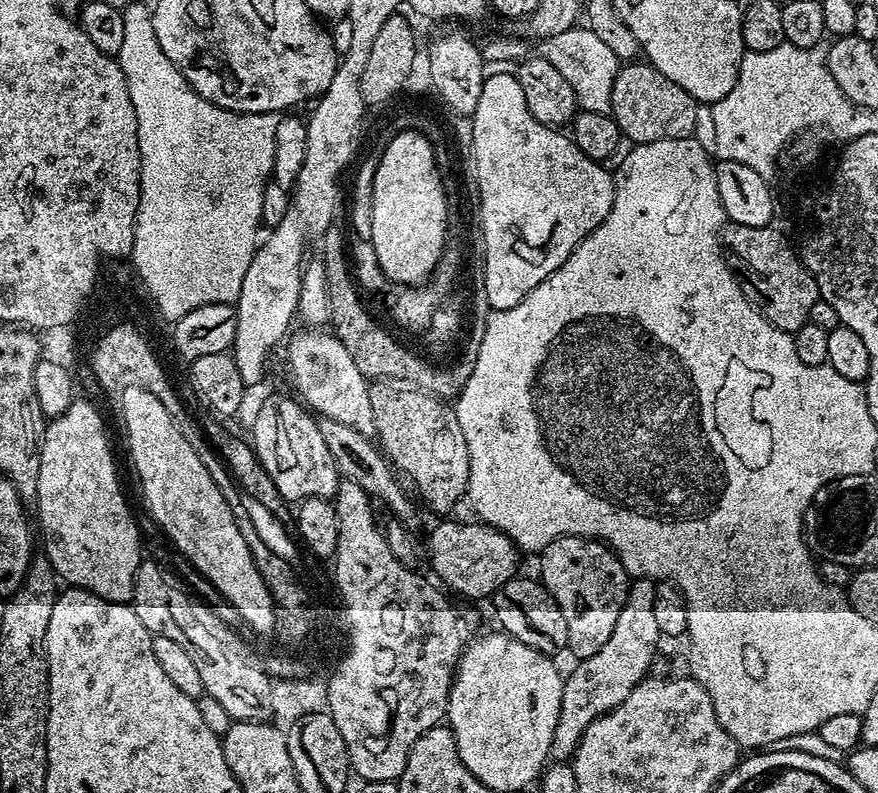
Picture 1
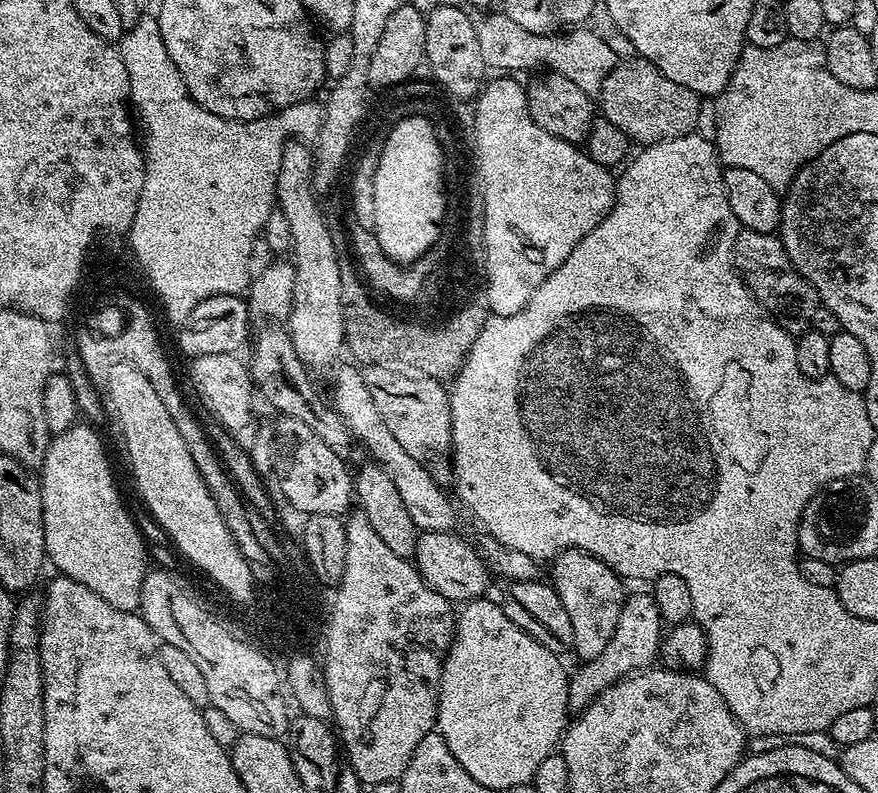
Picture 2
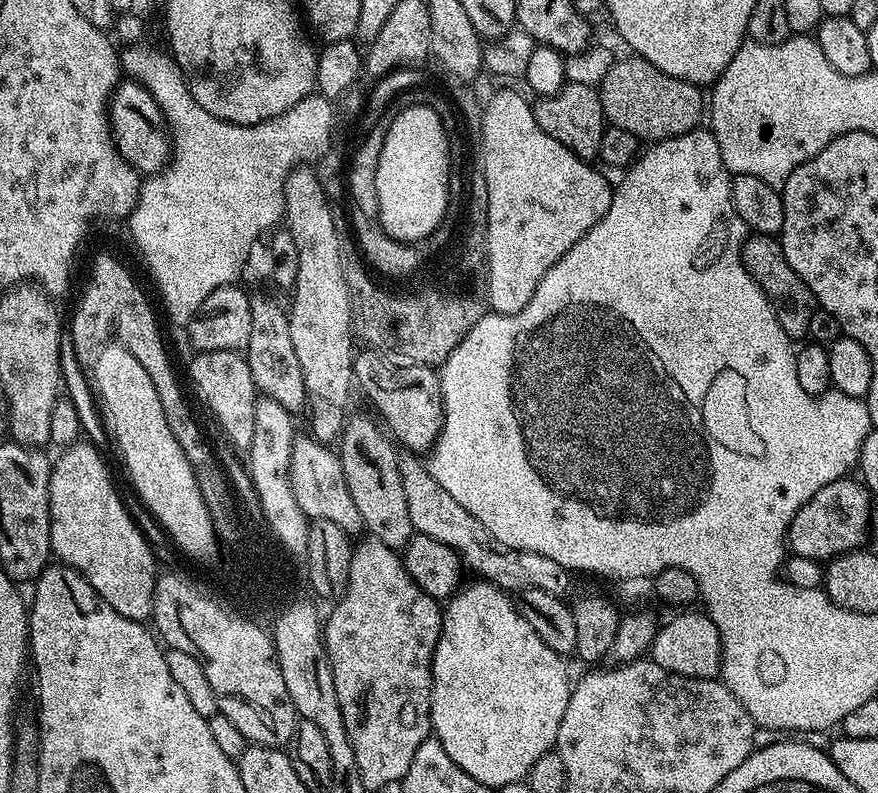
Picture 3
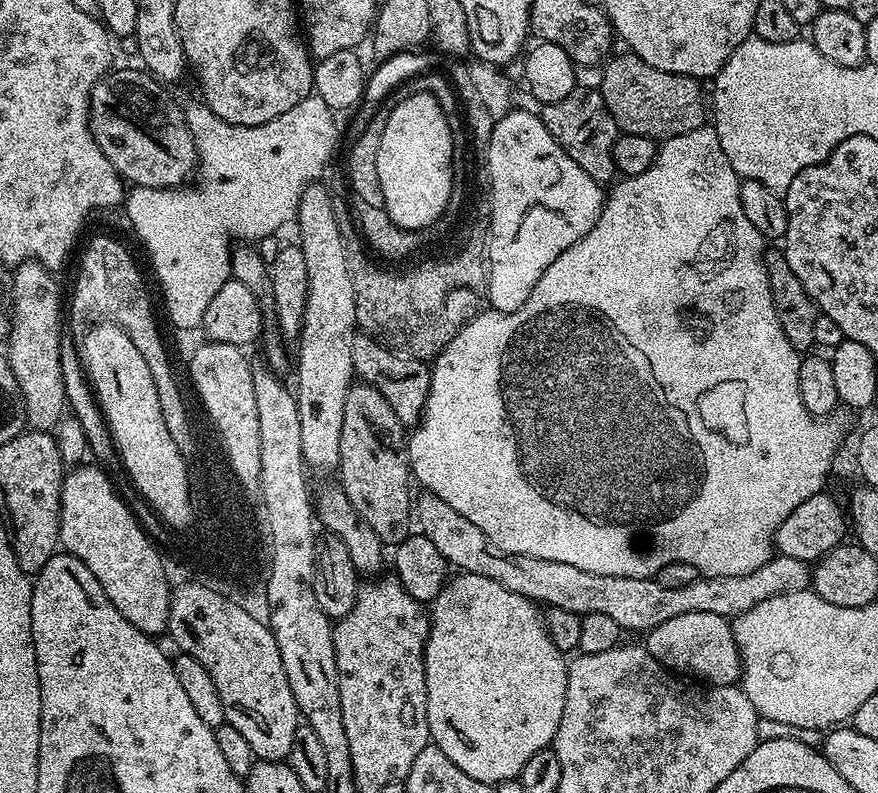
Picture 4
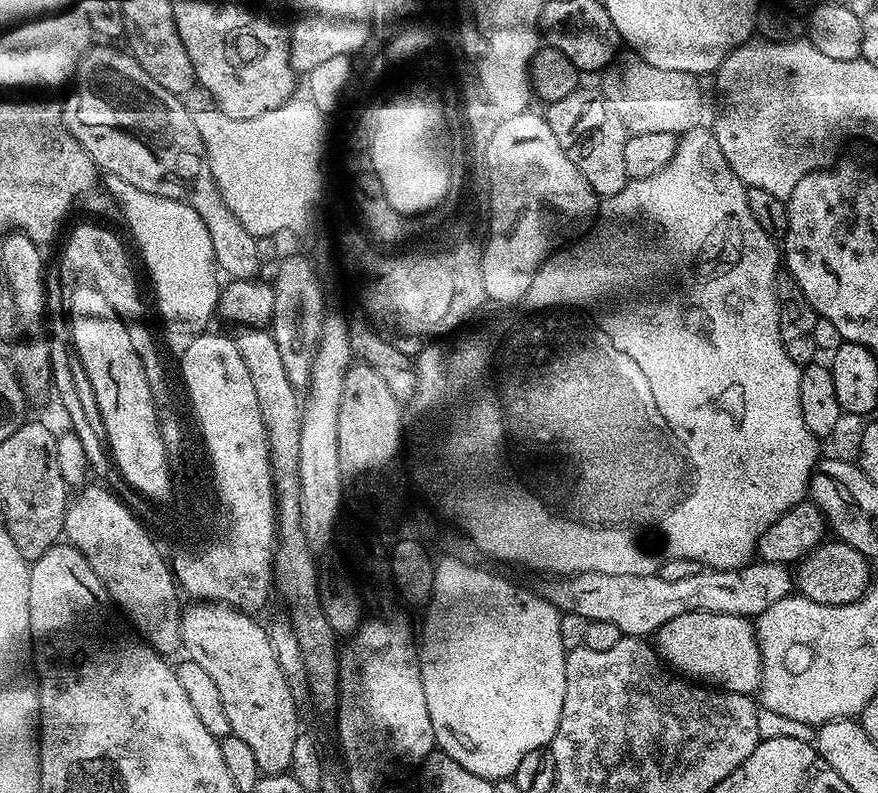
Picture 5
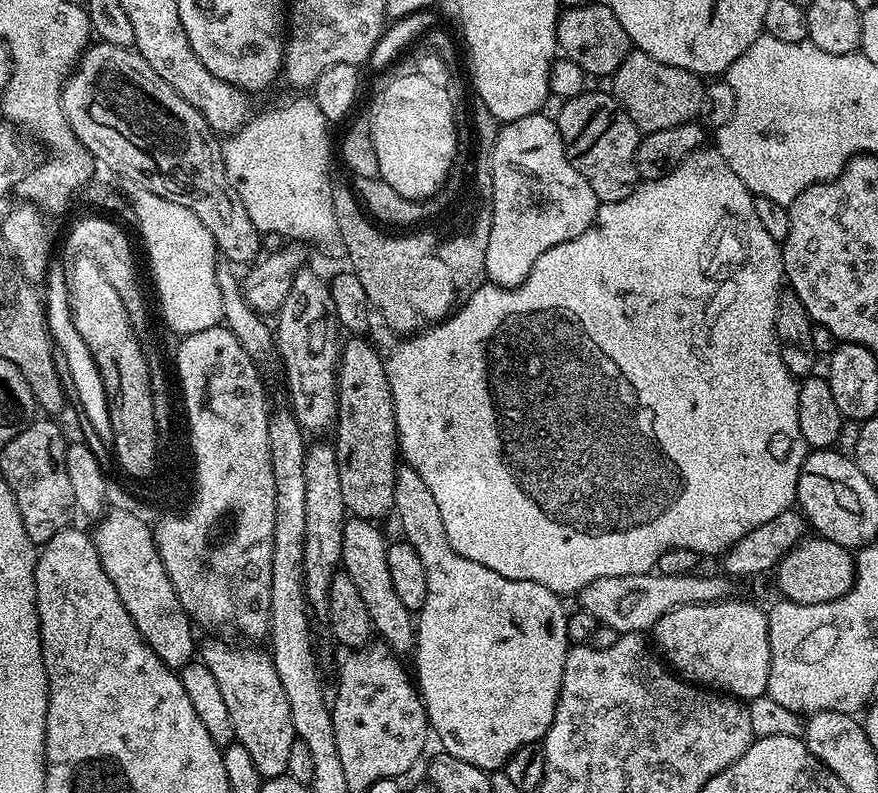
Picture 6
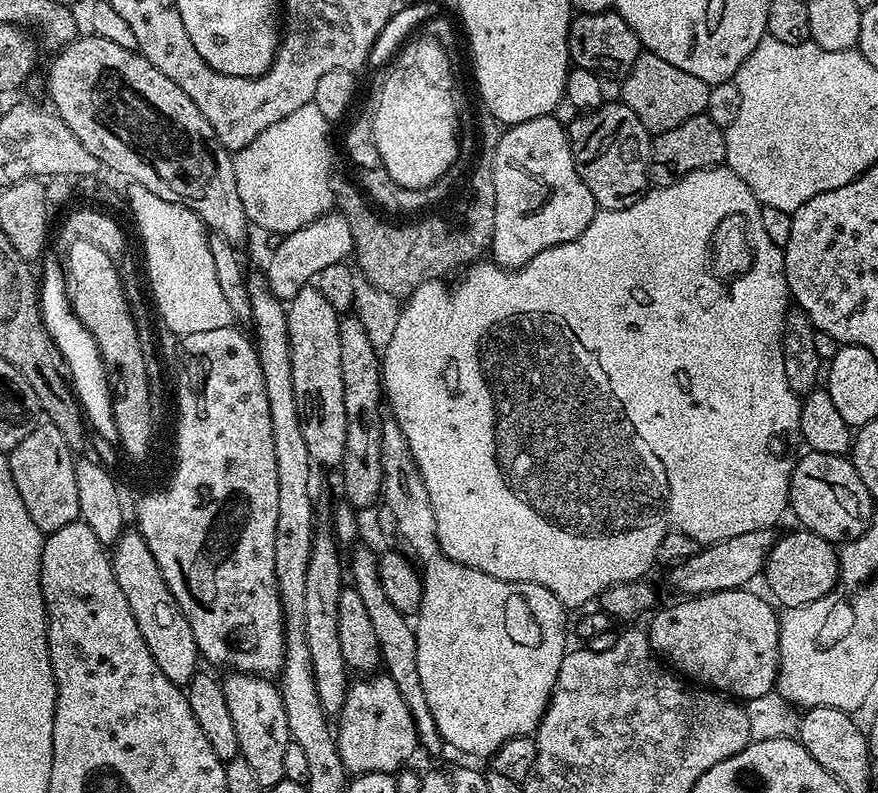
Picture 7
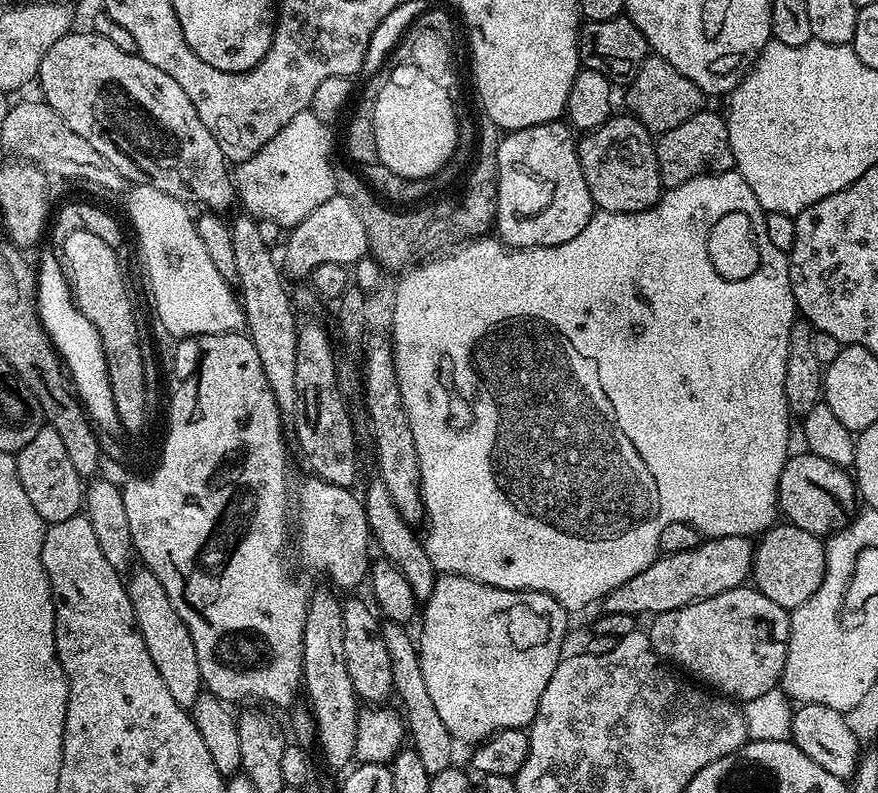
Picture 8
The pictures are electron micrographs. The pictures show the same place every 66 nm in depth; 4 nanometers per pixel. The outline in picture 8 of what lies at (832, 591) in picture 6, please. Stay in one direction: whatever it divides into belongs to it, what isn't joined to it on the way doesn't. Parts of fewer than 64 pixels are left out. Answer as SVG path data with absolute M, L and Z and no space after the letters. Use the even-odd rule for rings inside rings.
M776 522L755 541L750 580L770 602L791 610L802 606L822 586L826 564L825 541L821 537L787 522Z

